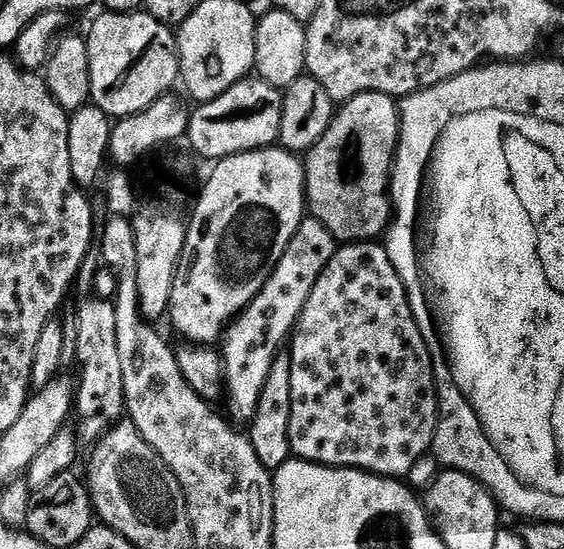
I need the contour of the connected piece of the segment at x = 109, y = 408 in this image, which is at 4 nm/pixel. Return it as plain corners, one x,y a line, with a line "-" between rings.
98,244
88,250
74,287
78,296
78,355
82,372
76,386
76,418
80,420
76,431
79,441
89,446
101,440
105,432
123,419
126,412
124,384
122,382
122,360
118,353
116,334
116,312
111,299
104,300
95,294
98,272
103,269
103,252

